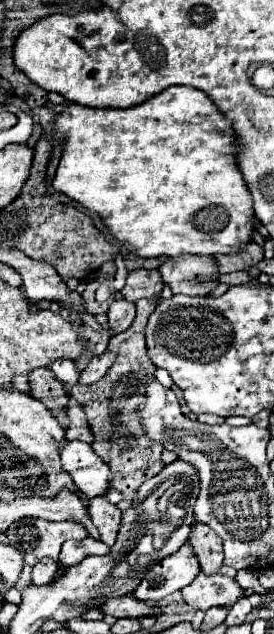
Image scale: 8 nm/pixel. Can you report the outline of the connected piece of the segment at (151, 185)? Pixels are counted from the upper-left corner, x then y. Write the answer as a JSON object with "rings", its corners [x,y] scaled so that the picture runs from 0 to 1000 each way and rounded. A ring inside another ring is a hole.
{"rings":[[[617,136],[595,145],[551,151],[522,164],[478,167],[478,170],[325,170],[303,164],[252,161],[223,180],[193,189],[193,205],[230,224],[230,240],[215,249],[215,262],[193,281],[201,303],[237,306],[245,312],[288,319],[332,334],[354,334],[376,344],[376,353],[405,366],[405,372],[456,385],[478,401],[515,407],[566,407],[566,404],[617,404],[653,407],[682,401],[726,401],[726,404],[777,404],[777,401],[850,401],[894,388],[894,382],[916,379],[916,344],[923,344],[923,322],[916,306],[901,303],[901,293],[880,281],[880,271],[858,265],[858,233],[850,233],[850,202],[828,186],[807,183],[807,177],[785,174],[777,161],[755,155],[748,145],[697,139],[697,136]]]}

